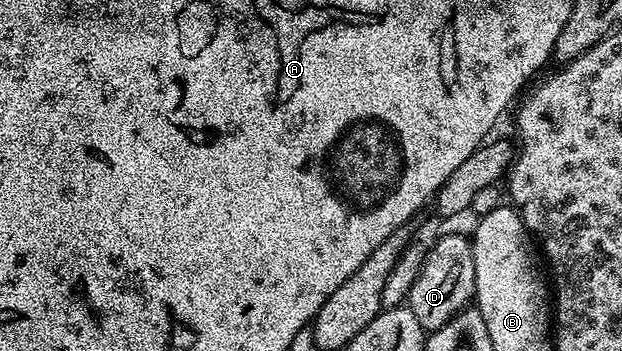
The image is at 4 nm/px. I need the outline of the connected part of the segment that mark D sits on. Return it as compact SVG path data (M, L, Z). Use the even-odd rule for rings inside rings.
M464 236L437 237L438 241L429 245L424 270L416 278L410 291L408 306L416 314L416 322L427 332L432 333L444 322L448 322L474 300L476 266L474 265L474 245Z

